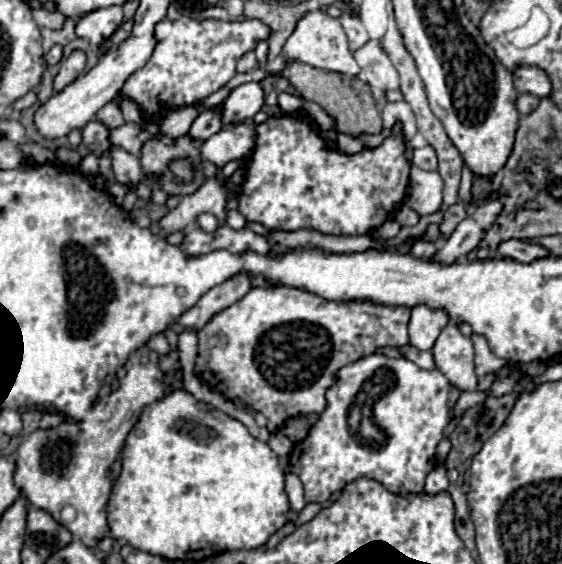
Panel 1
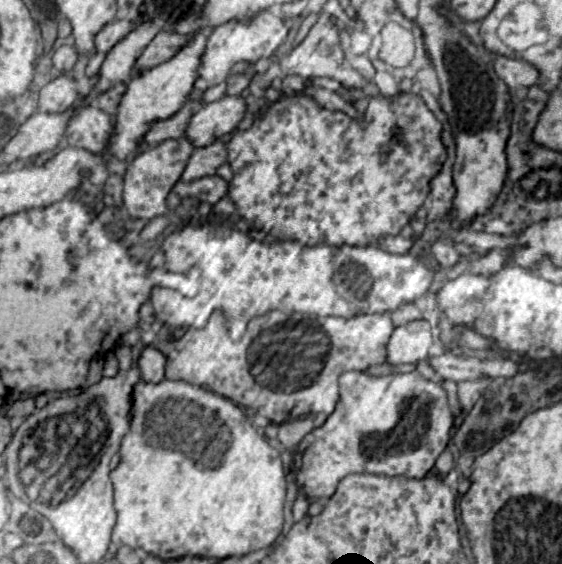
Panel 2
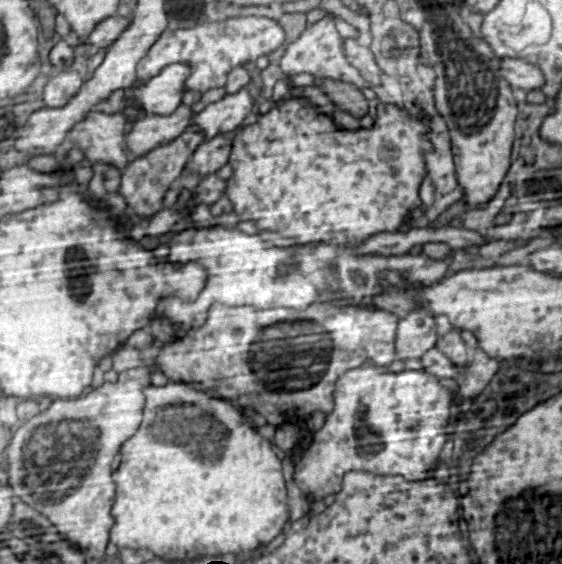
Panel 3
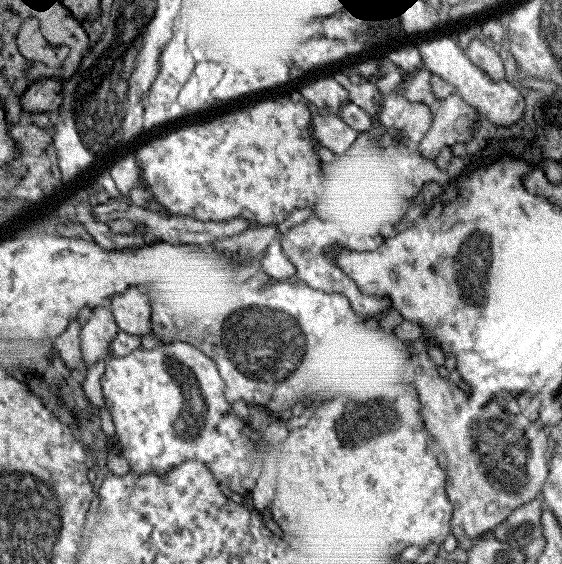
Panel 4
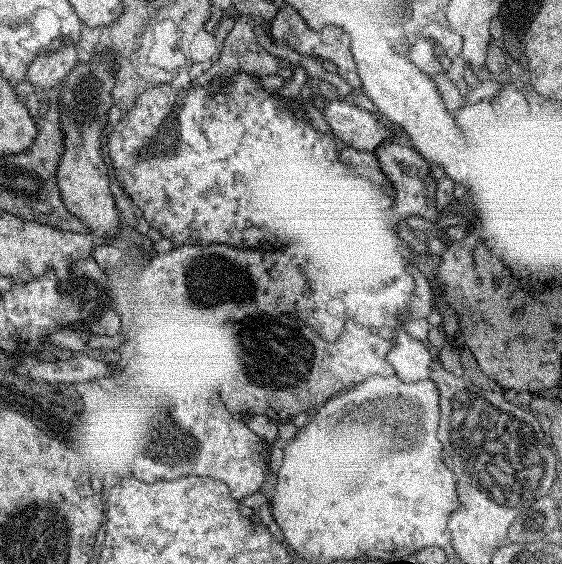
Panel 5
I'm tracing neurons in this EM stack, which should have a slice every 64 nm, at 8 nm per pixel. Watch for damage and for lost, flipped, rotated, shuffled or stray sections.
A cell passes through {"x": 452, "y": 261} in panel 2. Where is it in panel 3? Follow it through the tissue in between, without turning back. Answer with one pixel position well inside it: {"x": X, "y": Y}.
{"x": 436, "y": 250}

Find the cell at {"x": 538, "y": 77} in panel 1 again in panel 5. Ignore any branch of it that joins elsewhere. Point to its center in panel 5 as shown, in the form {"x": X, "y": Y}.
{"x": 47, "y": 70}

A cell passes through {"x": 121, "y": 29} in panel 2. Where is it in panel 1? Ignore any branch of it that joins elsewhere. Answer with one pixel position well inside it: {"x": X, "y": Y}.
{"x": 94, "y": 28}

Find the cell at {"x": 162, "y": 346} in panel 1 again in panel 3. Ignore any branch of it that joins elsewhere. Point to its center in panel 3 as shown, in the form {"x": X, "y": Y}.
{"x": 139, "y": 340}

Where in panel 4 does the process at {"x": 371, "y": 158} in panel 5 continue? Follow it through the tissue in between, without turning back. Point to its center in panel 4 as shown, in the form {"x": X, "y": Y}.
{"x": 331, "y": 131}

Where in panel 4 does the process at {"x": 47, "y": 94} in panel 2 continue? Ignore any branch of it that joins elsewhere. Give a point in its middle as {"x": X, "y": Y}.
{"x": 481, "y": 55}

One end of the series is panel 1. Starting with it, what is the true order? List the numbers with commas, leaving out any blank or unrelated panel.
1, 4, 3, 2, 5

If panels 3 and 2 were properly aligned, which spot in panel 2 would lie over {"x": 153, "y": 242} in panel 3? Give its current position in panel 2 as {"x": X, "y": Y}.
{"x": 153, "y": 242}

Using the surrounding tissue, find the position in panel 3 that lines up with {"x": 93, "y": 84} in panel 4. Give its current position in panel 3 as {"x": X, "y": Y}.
{"x": 477, "y": 65}

